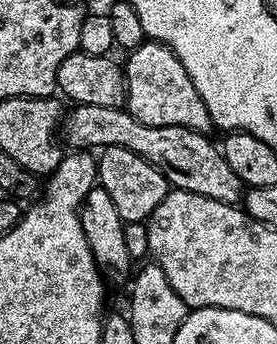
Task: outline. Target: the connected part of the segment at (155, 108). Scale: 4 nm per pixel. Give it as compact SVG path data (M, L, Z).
M145 42L127 53L128 61L123 61L124 87L128 112L146 126L186 126L205 134L213 131L214 125L206 102L194 90L186 66L165 44Z

